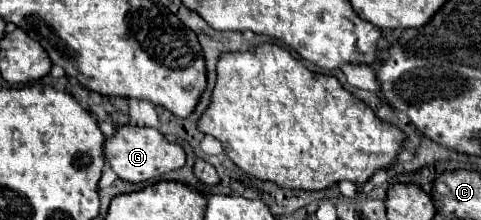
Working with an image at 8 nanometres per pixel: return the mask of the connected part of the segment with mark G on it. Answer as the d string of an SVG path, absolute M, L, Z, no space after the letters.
M138 125L120 127L112 137L106 139L104 153L112 171L120 179L130 181L130 183L142 183L152 177L160 177L168 171L184 167L186 163L186 151L178 143L170 143L158 129L138 127Z

